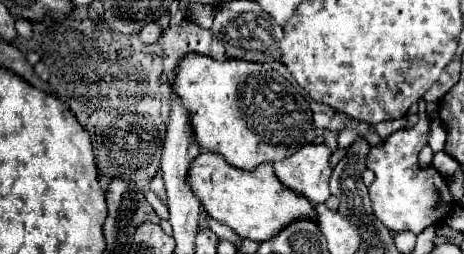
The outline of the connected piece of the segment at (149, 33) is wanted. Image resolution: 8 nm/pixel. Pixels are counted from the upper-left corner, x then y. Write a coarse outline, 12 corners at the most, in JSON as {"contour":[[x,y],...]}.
{"contour":[[158,22],[142,28],[140,40],[152,44],[162,36],[164,28]]}

